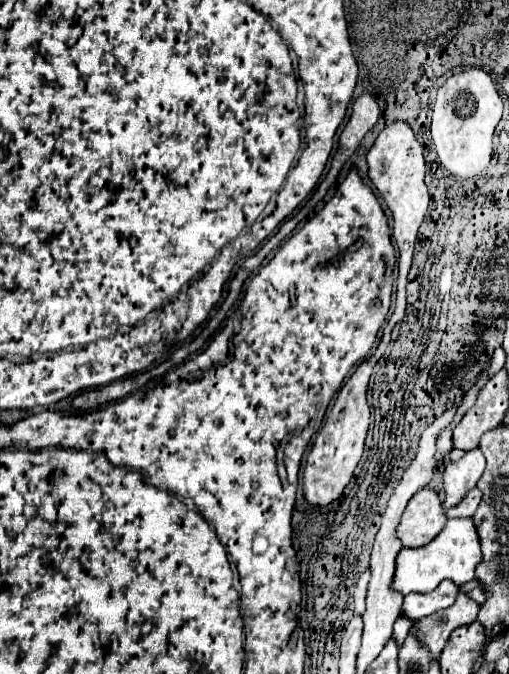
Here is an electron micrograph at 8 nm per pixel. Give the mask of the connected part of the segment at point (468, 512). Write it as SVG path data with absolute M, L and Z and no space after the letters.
M473 488L473 490L469 490L469 494L465 494L465 498L457 506L447 508L445 516L447 518L471 518L475 514L479 502L481 502L481 492L477 488Z

